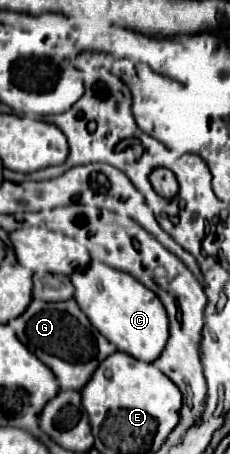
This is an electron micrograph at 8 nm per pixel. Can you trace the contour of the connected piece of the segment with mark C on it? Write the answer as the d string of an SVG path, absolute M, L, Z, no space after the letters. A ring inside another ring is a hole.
M90 262L86 270L78 270L78 274L70 276L70 280L76 288L74 298L90 322L94 322L94 326L114 346L118 346L120 352L126 352L144 362L154 362L154 358L160 356L168 340L168 314L160 298L150 288L140 284L134 276L102 262Z

